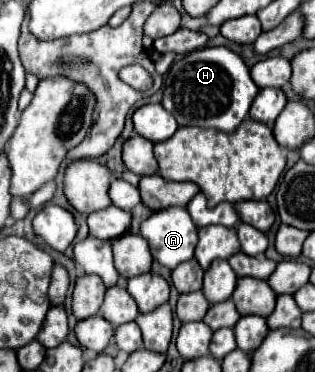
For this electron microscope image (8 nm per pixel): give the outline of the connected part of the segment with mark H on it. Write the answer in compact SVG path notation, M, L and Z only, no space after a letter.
M203 47L183 55L165 75L163 107L177 119L179 125L215 127L219 131L233 131L249 113L259 87L249 75L243 59L227 47Z

